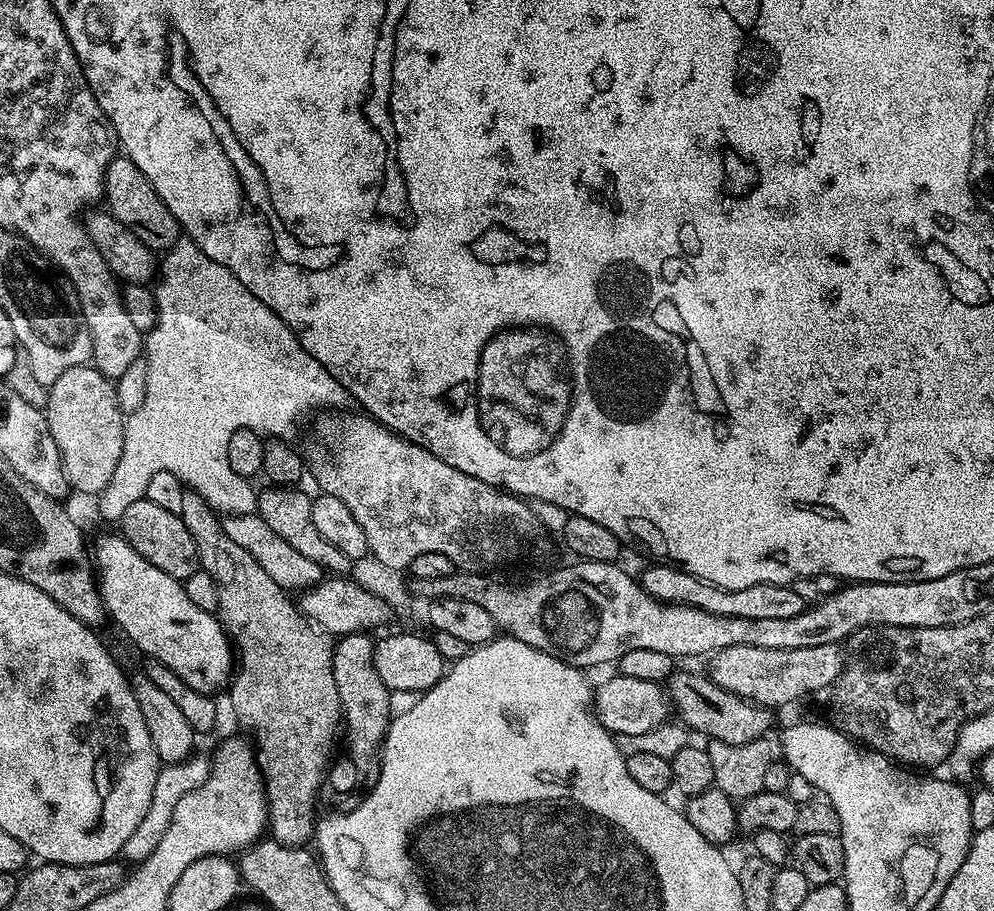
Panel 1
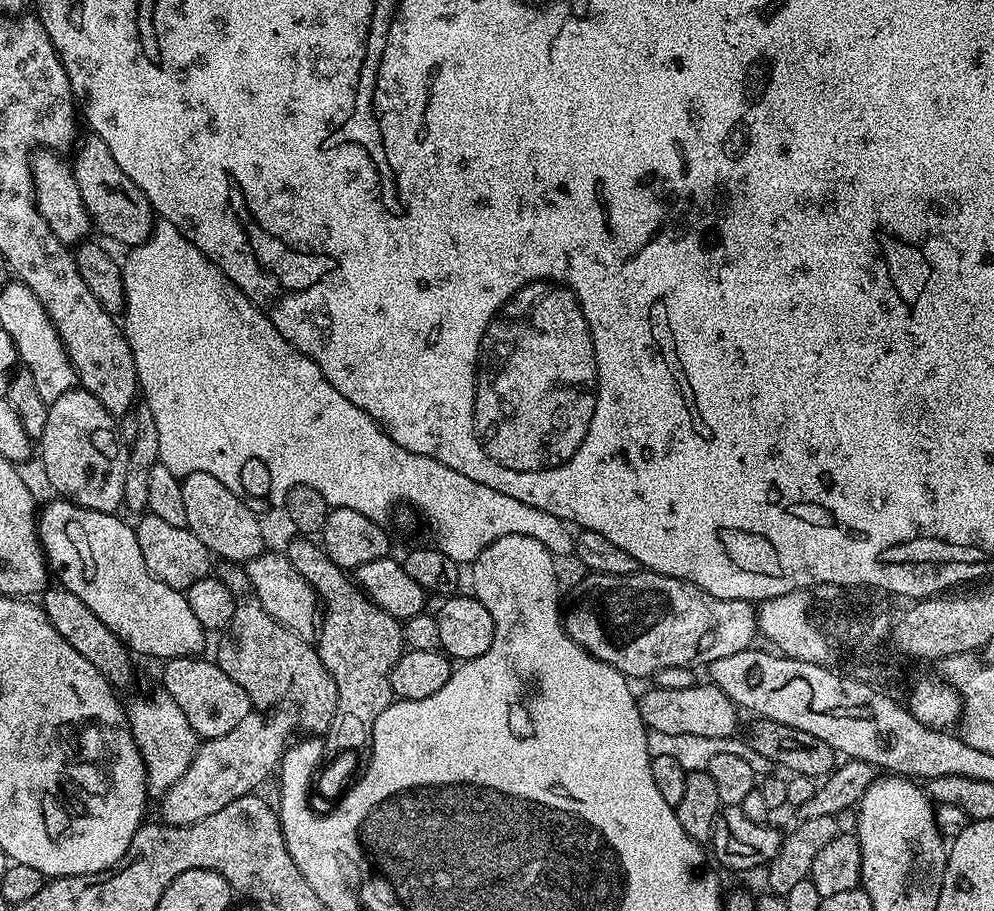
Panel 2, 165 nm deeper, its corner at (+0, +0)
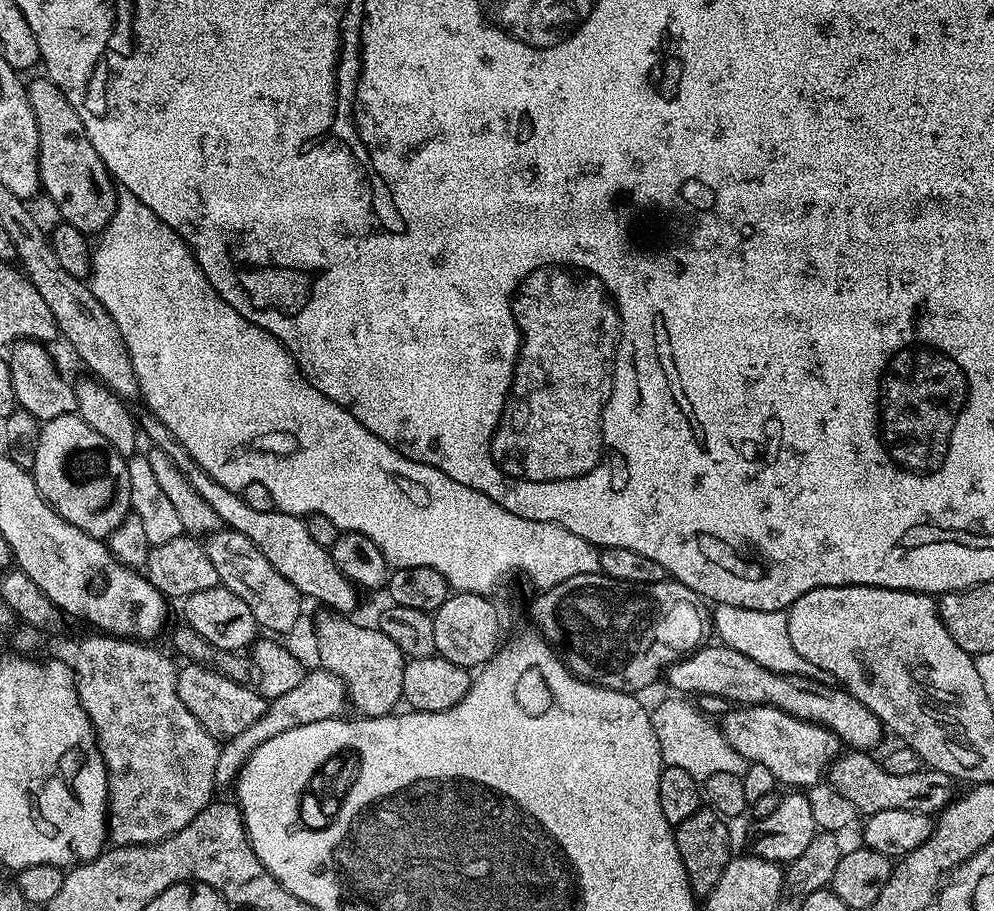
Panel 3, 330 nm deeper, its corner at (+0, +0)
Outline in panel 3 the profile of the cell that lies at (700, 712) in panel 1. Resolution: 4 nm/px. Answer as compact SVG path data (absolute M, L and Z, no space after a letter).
M848 750L833 763L830 783L865 817L882 810L914 810L935 817L954 799L954 780L934 768L921 766L914 774L886 774L883 763L864 750Z

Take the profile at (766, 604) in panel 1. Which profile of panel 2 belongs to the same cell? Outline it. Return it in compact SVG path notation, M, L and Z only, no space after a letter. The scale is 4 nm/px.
M637 570L629 576L607 576L604 572L592 572L577 586L572 612L563 613L562 623L570 639L594 658L614 666L626 677L652 678L670 666L695 669L696 664L707 666L718 658L753 647L752 639L758 636L756 609L751 600L714 598L714 594L706 594L698 586L666 574Z

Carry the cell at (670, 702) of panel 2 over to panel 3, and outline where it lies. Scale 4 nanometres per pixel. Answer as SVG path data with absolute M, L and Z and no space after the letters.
M771 704L733 707L722 718L722 731L726 742L730 742L744 760L767 766L781 785L792 784L788 786L800 790L821 783L842 752L840 739L829 728L794 718Z

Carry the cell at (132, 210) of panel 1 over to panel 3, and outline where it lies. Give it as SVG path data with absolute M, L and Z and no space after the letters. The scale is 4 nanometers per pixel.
M47 78L27 81L26 95L38 130L36 166L40 171L43 195L52 199L53 206L60 211L59 219L63 223L74 226L85 234L103 232L116 209L118 192L104 163L90 146L78 114L70 106L60 87Z

